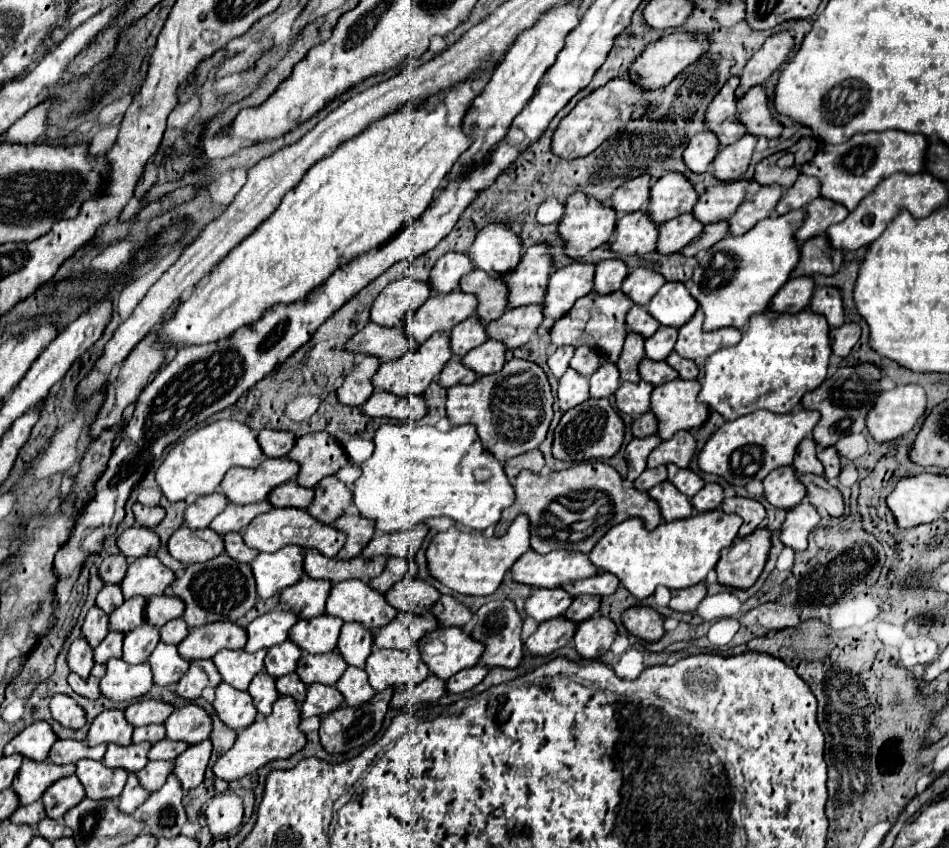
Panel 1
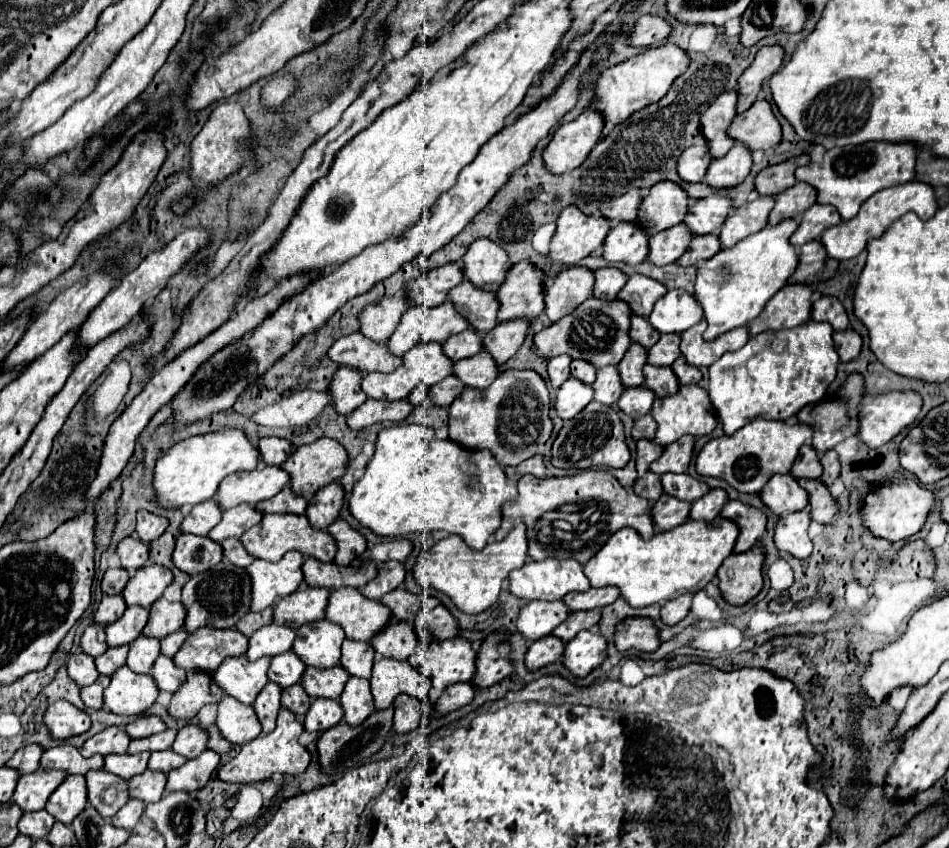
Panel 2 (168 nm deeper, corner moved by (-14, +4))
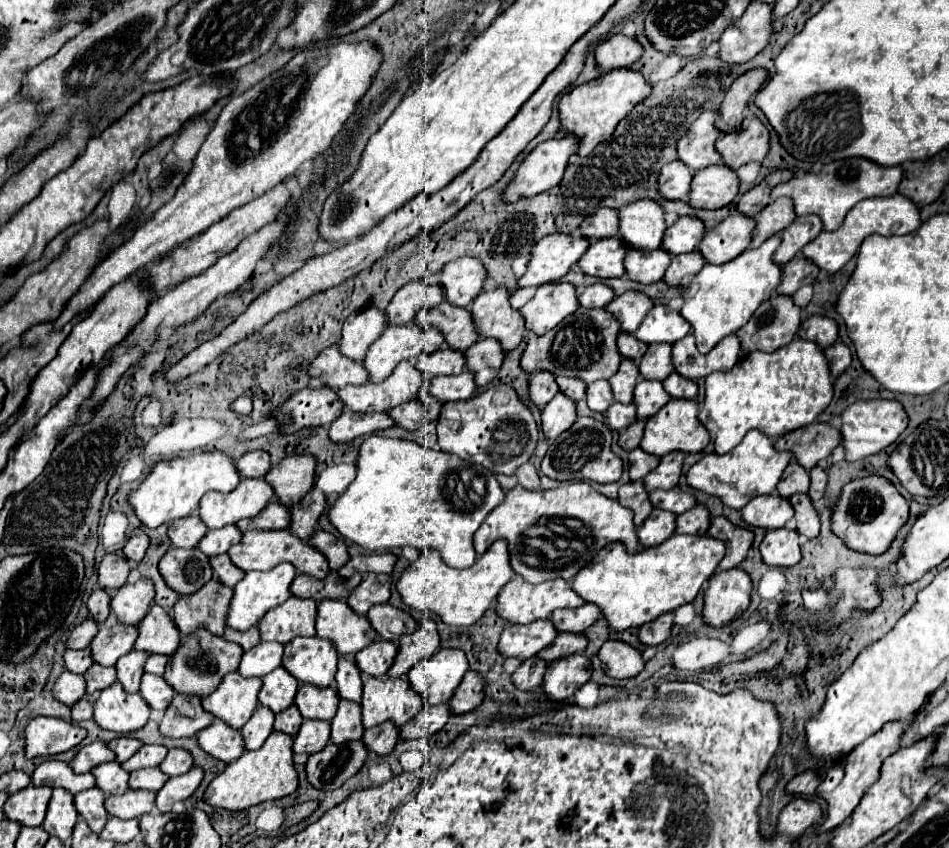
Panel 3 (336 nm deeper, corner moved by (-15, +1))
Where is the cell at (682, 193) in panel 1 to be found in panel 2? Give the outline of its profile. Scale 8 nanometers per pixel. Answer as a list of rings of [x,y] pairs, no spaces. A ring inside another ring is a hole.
[[[670,180],[654,184],[642,194],[644,202],[638,212],[638,222],[650,232],[662,232],[684,220],[690,204],[688,192]]]

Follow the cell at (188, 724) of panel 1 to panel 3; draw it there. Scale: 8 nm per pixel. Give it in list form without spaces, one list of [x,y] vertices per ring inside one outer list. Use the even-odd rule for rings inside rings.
[[[171,749],[167,753],[167,757],[163,759],[163,763],[159,765],[159,769],[167,775],[167,777],[177,777],[187,773],[193,767],[193,759],[191,753],[185,749]]]

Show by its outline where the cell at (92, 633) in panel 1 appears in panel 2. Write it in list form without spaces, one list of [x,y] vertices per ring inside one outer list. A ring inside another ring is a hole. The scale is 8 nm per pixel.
[[[90,624],[82,636],[82,650],[90,656],[100,656],[108,650],[106,644],[106,628],[98,628],[98,624]]]

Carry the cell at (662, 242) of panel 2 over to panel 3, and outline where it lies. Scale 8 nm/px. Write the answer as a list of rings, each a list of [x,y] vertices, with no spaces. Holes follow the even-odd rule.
[[[629,249],[625,255],[625,273],[631,281],[651,285],[661,281],[665,269],[671,263],[671,255],[663,249],[655,251],[639,251],[639,249]]]

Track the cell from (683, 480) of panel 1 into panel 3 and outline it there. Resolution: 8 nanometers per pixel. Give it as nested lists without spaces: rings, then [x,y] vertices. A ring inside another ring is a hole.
[[[677,487],[675,489],[669,489],[669,491],[663,491],[663,489],[651,491],[649,493],[649,499],[651,499],[651,505],[653,507],[671,511],[675,515],[681,515],[681,513],[689,511],[691,507],[695,507],[695,497],[691,493],[679,491]]]

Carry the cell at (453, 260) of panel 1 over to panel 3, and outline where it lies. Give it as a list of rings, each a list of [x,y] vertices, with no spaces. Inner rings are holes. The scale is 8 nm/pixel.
[[[411,281],[401,287],[389,301],[385,315],[387,325],[409,325],[417,319],[419,311],[431,309],[443,301],[443,291],[439,285],[427,287],[421,281]]]

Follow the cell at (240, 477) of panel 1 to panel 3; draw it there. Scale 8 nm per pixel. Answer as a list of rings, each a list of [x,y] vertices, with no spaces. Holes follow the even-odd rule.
[[[243,479],[235,491],[209,491],[199,501],[199,517],[209,529],[235,525],[239,519],[255,517],[271,501],[273,491],[263,479]]]

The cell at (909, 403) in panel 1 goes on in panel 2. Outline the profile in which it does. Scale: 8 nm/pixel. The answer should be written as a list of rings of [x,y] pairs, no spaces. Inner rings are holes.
[[[914,390],[882,394],[882,396],[874,398],[870,404],[864,404],[860,408],[860,434],[858,436],[870,448],[880,448],[886,442],[890,442],[900,430],[910,426],[916,420],[916,416],[920,414],[920,410],[922,410],[922,396]]]

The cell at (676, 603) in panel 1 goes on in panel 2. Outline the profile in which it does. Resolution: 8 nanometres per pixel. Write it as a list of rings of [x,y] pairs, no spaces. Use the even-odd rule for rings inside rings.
[[[686,594],[686,596],[678,596],[678,600],[666,602],[660,612],[662,620],[672,626],[672,624],[680,622],[682,618],[686,618],[690,612],[690,606],[692,606],[692,598],[694,598],[694,594]]]

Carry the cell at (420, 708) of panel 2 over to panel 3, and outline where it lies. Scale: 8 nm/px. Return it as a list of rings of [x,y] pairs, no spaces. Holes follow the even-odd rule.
[[[383,723],[383,725],[367,729],[361,739],[371,753],[385,757],[393,751],[393,747],[397,743],[397,733],[399,733],[399,729],[393,723]]]

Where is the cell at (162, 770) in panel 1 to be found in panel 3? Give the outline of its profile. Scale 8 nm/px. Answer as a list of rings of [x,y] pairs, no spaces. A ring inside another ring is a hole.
[[[127,791],[123,795],[111,795],[105,799],[105,809],[109,817],[117,819],[139,819],[151,813],[155,807],[155,793],[151,791]]]

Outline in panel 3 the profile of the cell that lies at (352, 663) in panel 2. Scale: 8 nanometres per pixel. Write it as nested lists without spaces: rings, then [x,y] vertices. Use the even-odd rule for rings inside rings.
[[[339,661],[339,669],[335,675],[335,689],[339,699],[347,699],[359,703],[361,699],[361,673],[353,661]]]

